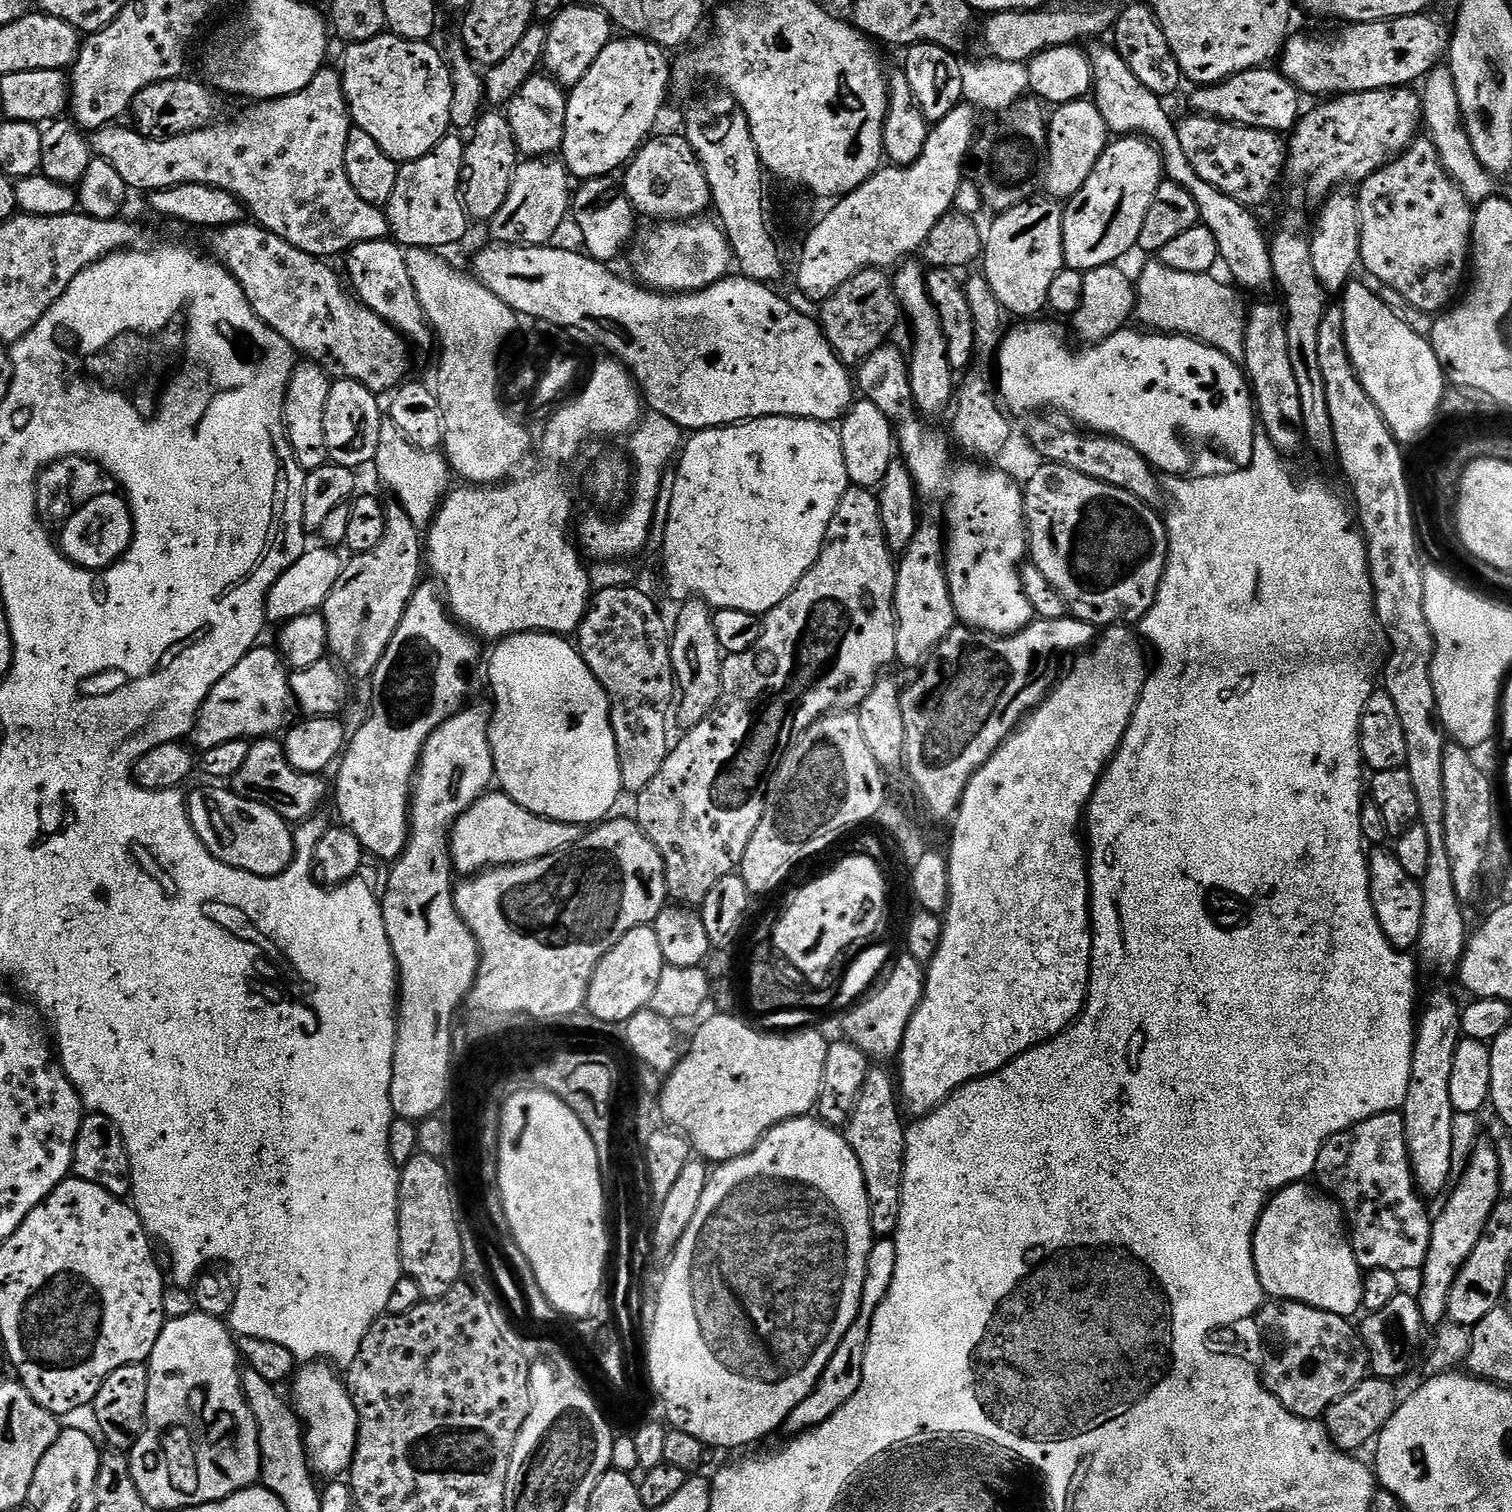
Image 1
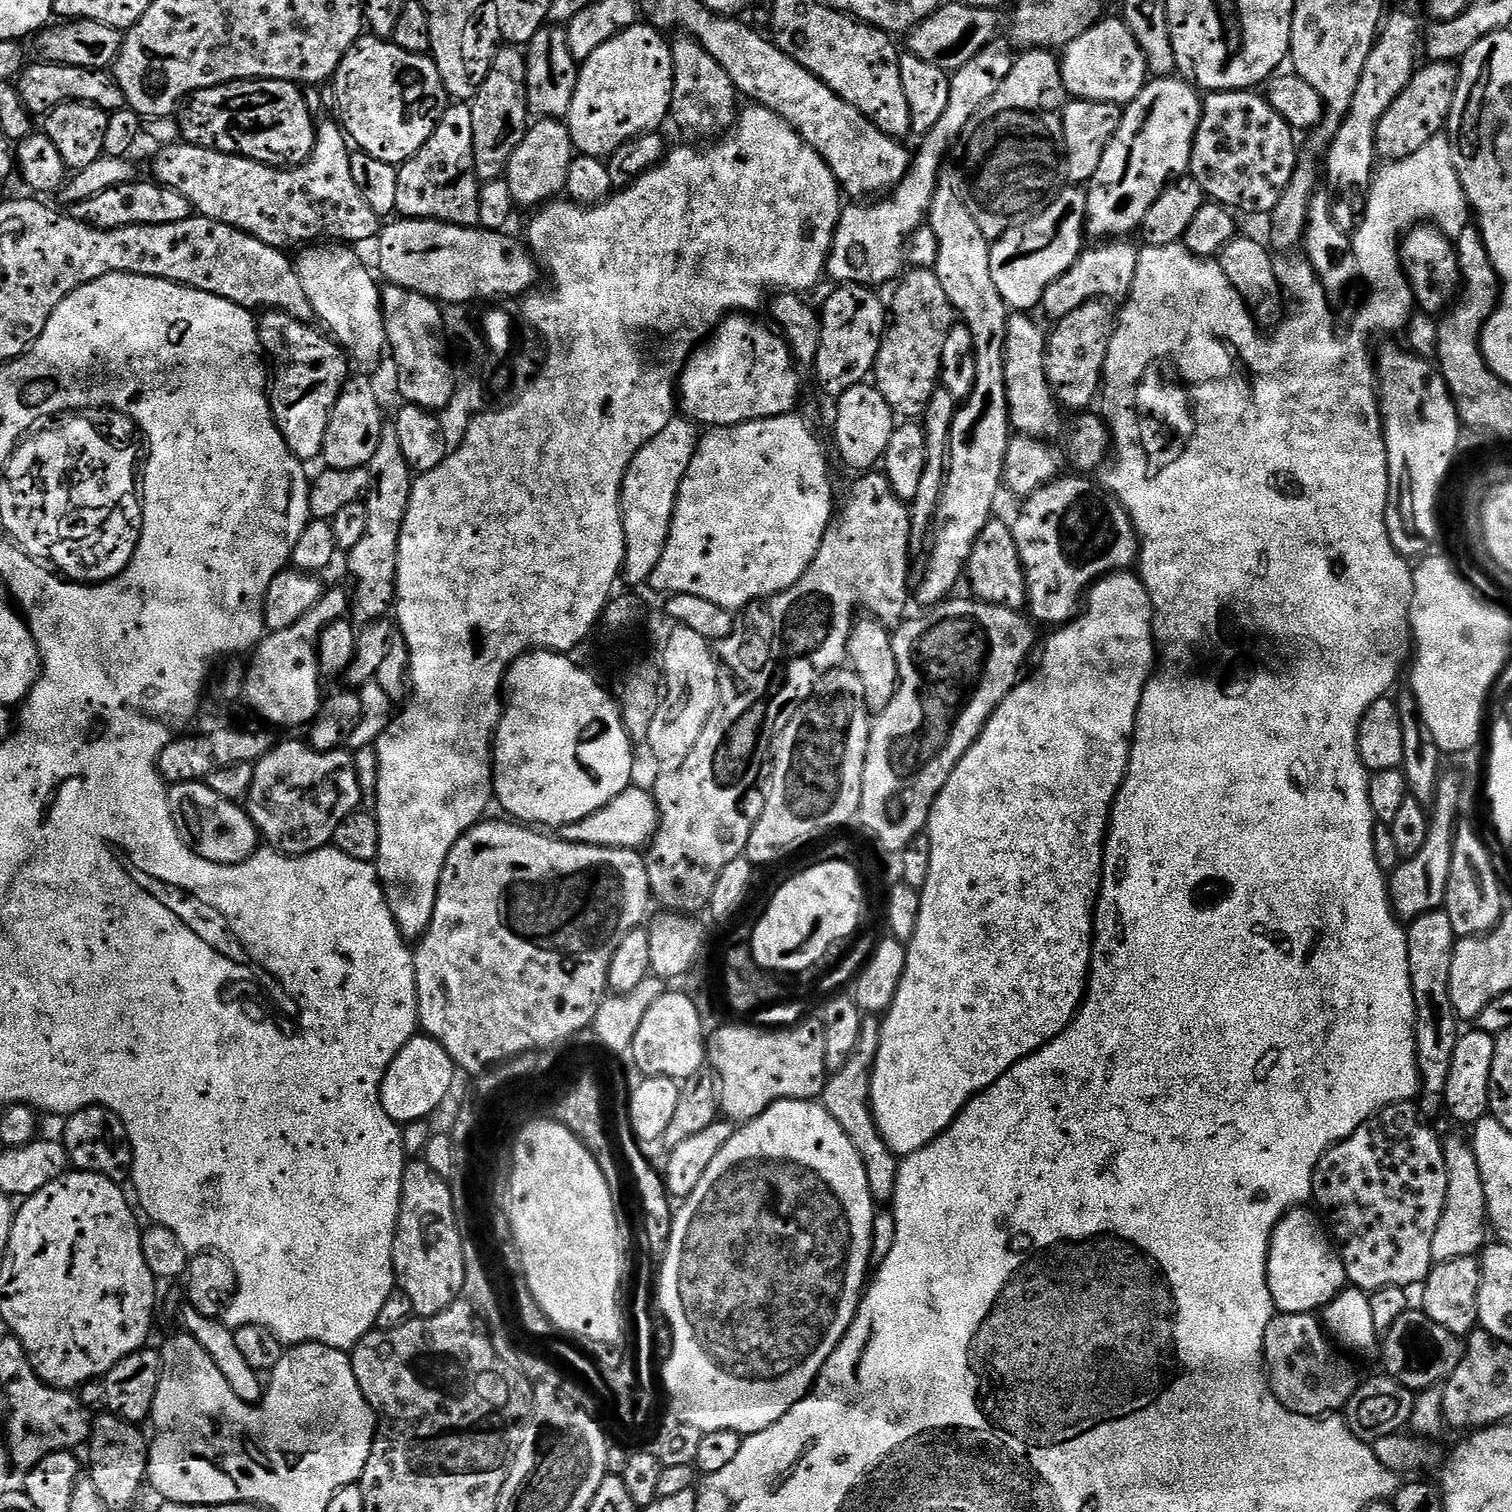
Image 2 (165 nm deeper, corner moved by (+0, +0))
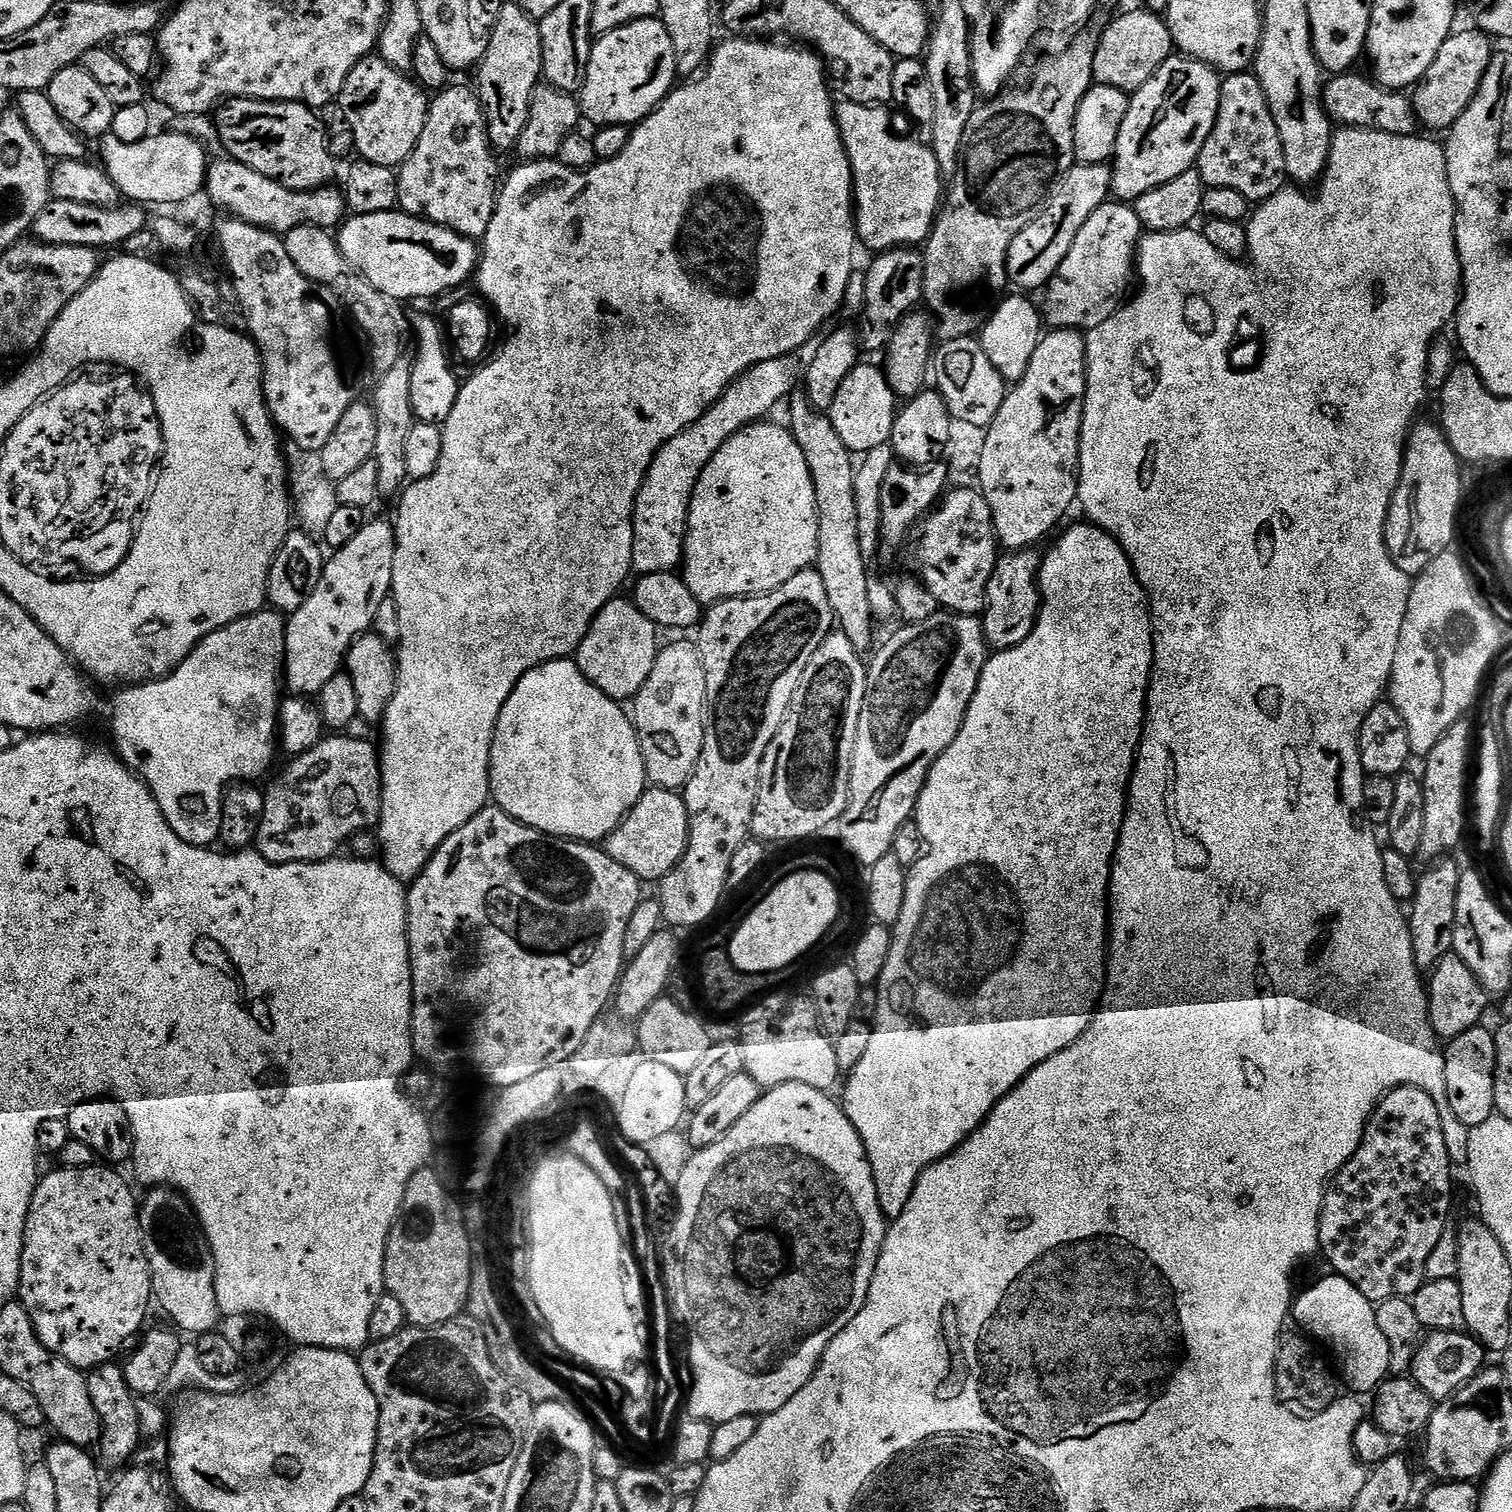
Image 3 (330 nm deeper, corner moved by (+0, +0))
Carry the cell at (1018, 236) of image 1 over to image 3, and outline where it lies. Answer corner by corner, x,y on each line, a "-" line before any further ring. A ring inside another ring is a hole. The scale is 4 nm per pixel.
1075,163
1063,178
1058,187
1051,193
1042,211
1019,234
1008,248
1006,276
1017,284
1017,289
1043,289
1048,279
1062,266
1078,230
1086,226
1086,218
1098,210
1098,206
1109,203
1112,190
1112,170
1108,164

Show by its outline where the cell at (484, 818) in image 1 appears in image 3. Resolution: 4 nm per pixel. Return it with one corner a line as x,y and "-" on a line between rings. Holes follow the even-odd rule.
649,787
624,820
602,842
604,853
626,866
642,882
658,882
676,867
688,845
688,811
683,795
670,788

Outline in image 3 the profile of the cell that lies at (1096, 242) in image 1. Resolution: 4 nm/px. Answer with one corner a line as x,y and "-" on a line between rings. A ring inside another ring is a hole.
1173,54
1138,91
1131,93
1126,122
1118,130
1118,146
1110,164
1111,195
1117,201
1134,202
1146,190
1178,178
1178,174
1195,165
1218,118
1221,83
1221,73
1209,64

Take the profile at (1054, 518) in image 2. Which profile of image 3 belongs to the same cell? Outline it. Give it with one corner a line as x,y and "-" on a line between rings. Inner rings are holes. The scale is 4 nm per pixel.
1016,550
1011,554
1004,554
996,561
996,569
988,583
986,590
987,602
984,603
982,623
984,625
984,636
987,637
989,645
993,649
1003,650
1013,648
1021,644
1036,628
1036,622
1040,618
1040,562
1041,553
1036,550

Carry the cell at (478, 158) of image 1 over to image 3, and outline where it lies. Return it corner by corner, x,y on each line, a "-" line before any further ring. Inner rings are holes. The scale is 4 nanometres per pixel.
508,2
500,8
500,17
496,20
496,25
492,28
492,33
489,34
488,40
486,36
486,47
483,49
478,65
478,71
476,80
480,83
478,87
478,95
480,97
480,108
484,112
484,124
488,128
488,141
492,144
493,149
497,153
503,154
503,152
512,152
515,149
518,138
522,138
522,130
526,130
526,122
530,118
530,102
532,101
532,92
536,88
537,84
541,83
542,73
544,70
544,63
542,62
542,34
540,33
540,25
535,18
527,16
522,10
522,6
518,6
514,2

